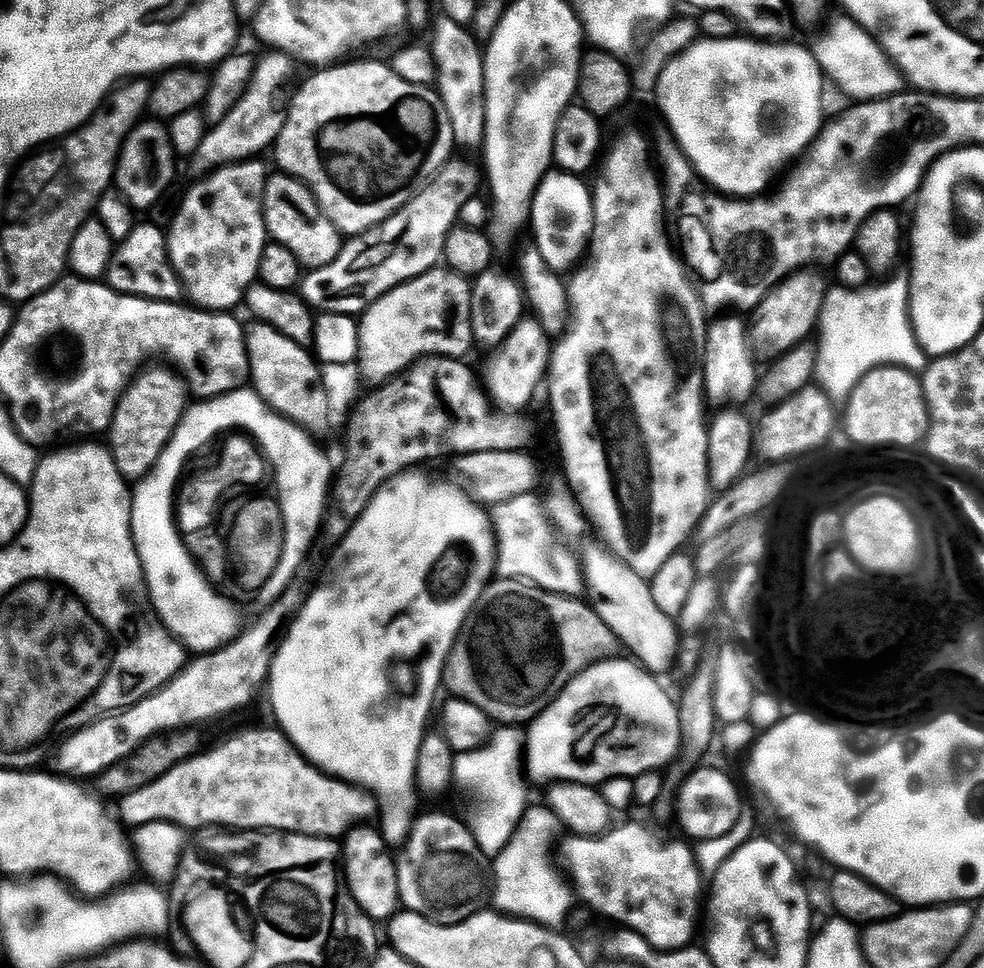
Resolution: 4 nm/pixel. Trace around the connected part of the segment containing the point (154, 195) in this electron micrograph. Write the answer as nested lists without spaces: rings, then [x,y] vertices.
[[[141,122],[128,136],[120,151],[120,163],[116,166],[115,187],[133,209],[152,208],[164,196],[164,191],[176,176],[178,157],[167,127],[160,122]]]

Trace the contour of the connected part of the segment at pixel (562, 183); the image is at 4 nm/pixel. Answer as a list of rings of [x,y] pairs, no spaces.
[[[559,170],[549,171],[538,186],[532,203],[530,232],[536,235],[534,247],[541,252],[546,265],[555,273],[564,274],[575,269],[585,259],[592,238],[592,192],[579,176]]]

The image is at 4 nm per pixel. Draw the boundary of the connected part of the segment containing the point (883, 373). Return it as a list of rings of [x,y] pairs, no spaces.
[[[885,366],[868,372],[849,396],[846,409],[851,413],[848,421],[857,440],[890,440],[913,448],[925,439],[930,423],[923,383],[915,373],[904,368]]]

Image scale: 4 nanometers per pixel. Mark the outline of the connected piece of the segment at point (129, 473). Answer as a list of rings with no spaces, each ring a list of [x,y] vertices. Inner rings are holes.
[[[152,367],[141,371],[125,387],[116,407],[112,426],[106,433],[106,444],[114,462],[129,482],[139,482],[152,471],[180,424],[180,419],[190,407],[190,393],[183,379],[167,367]]]

